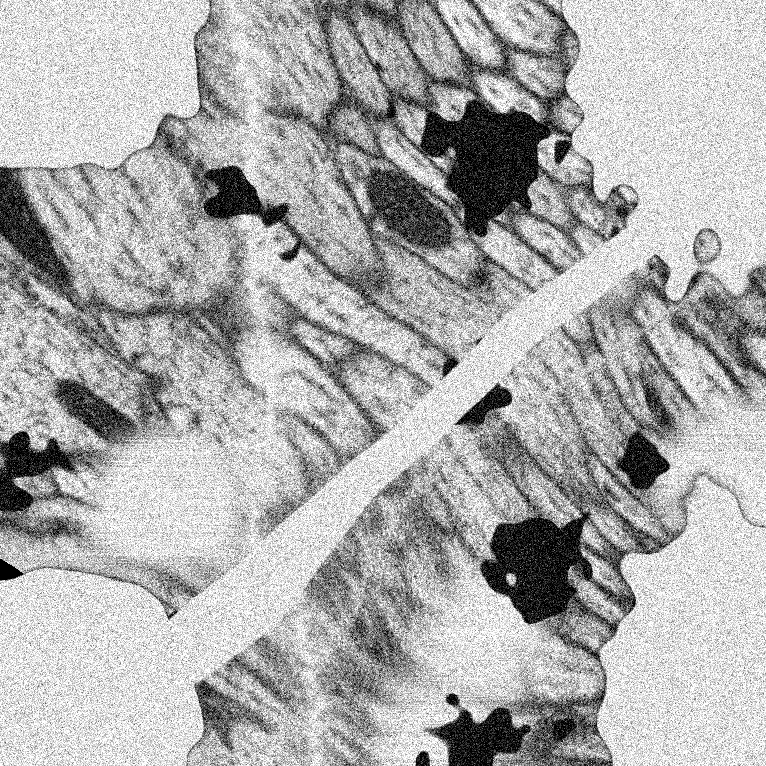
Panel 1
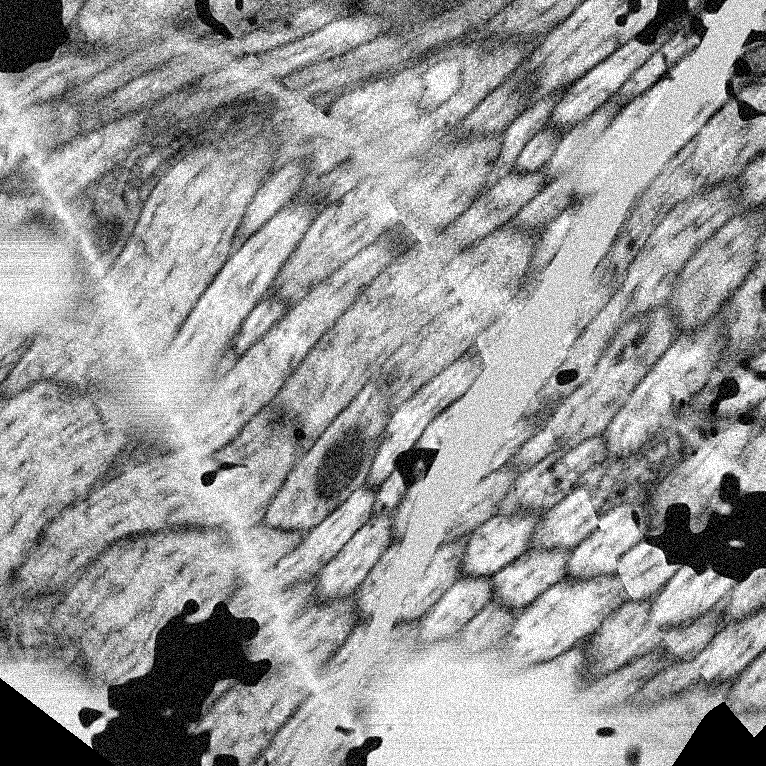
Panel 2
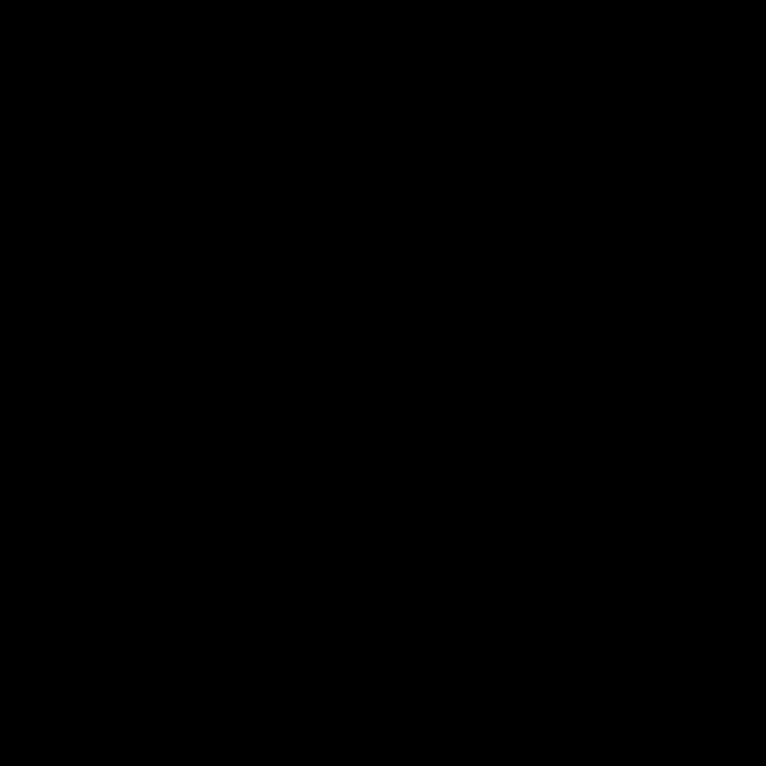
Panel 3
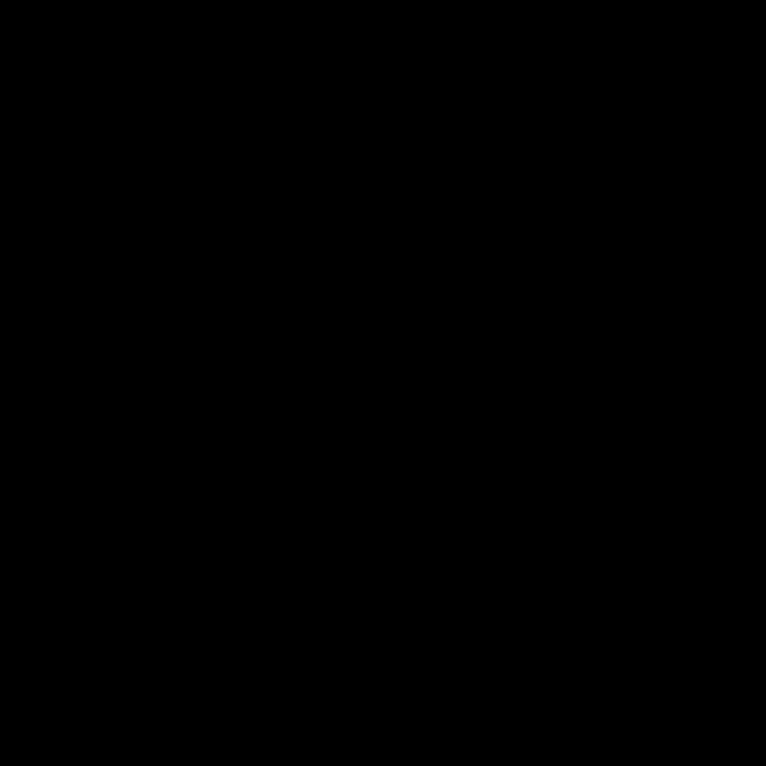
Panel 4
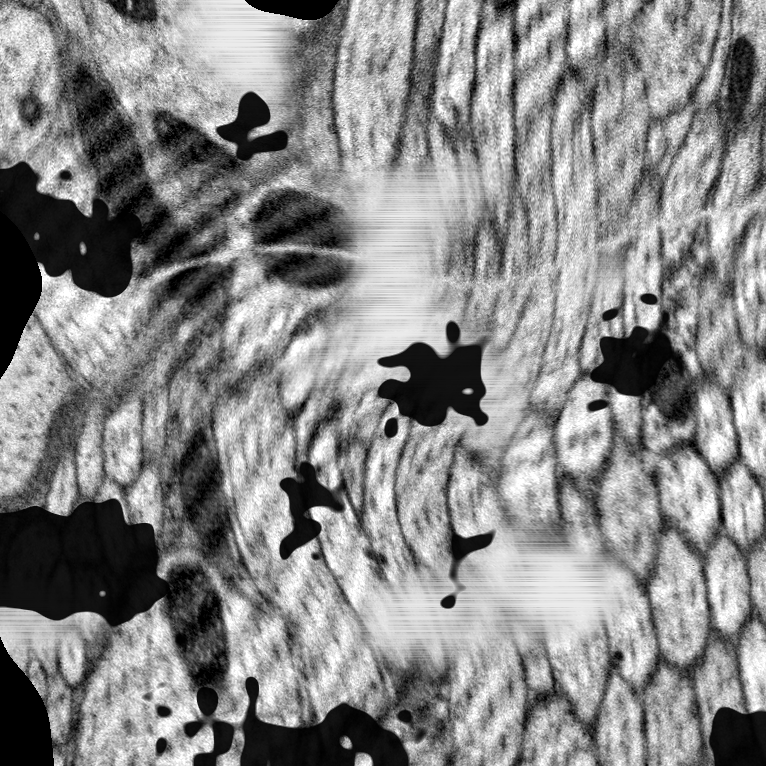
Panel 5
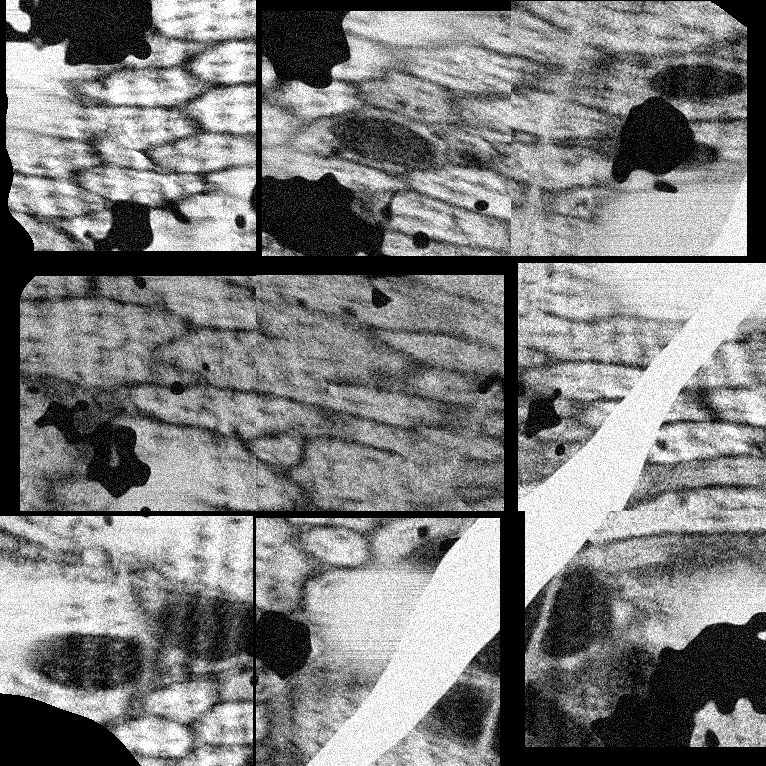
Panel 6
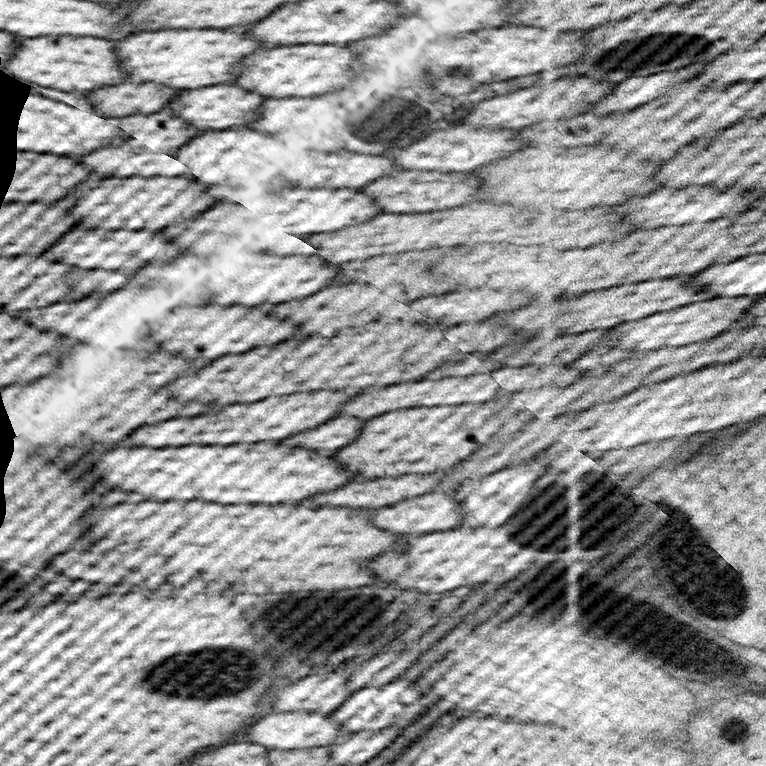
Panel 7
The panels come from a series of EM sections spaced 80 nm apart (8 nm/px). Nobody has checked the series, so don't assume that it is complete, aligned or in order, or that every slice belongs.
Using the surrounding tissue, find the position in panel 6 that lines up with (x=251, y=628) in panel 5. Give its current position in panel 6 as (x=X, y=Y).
(x=128, y=607)

